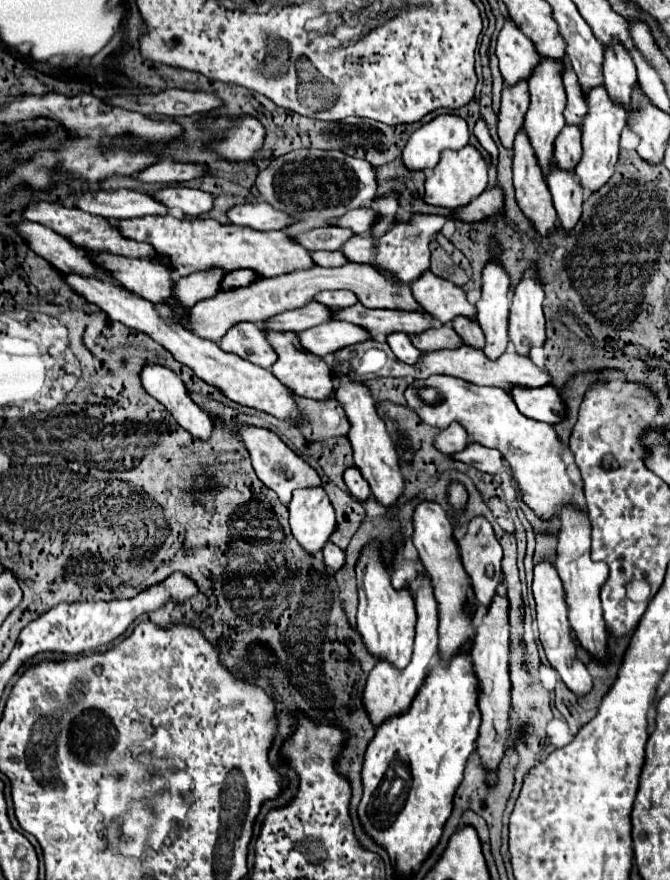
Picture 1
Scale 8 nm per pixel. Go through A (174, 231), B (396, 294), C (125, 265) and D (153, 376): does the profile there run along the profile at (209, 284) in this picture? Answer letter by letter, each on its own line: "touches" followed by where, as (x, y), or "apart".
A: touches (208, 269)
B: touches (204, 298)
C: touches (173, 292)
D: apart

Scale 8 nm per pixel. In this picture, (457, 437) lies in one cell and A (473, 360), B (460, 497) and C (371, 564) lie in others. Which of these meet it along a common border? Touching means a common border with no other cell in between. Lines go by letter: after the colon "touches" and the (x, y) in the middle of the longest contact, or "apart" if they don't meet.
A: apart
B: apart
C: apart

